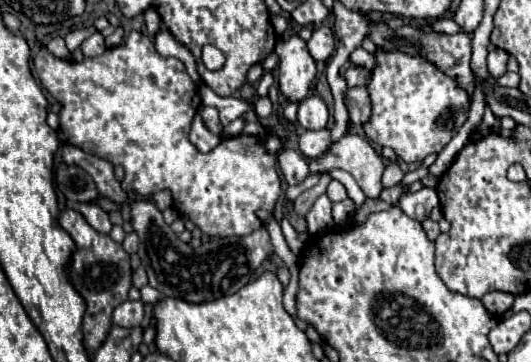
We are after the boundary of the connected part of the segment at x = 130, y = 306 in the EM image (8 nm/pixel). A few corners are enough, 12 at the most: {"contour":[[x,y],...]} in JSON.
{"contour":[[125,301],[113,311],[119,327],[139,327],[143,301]]}

